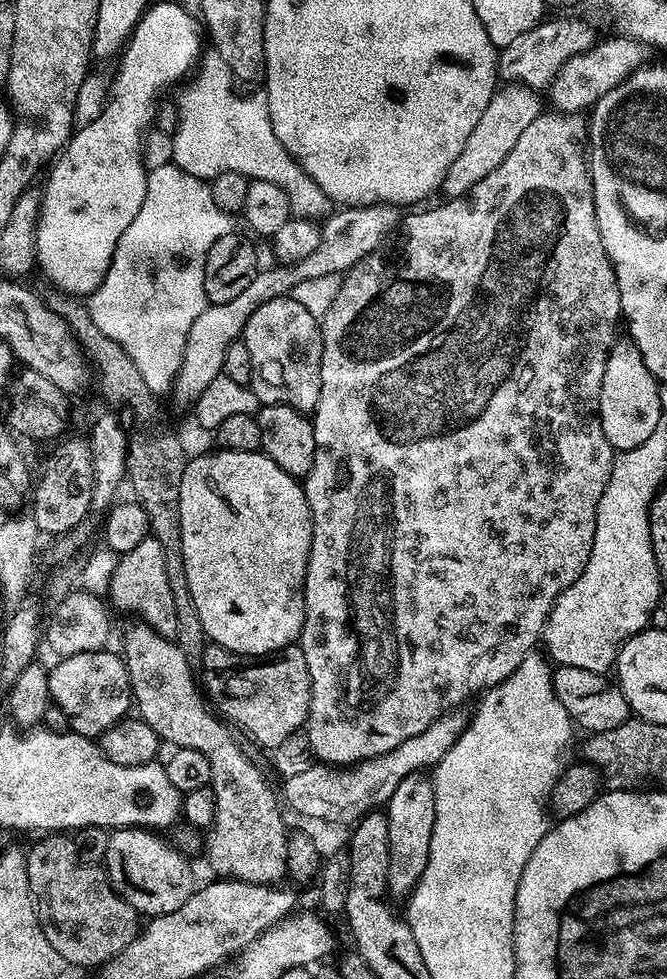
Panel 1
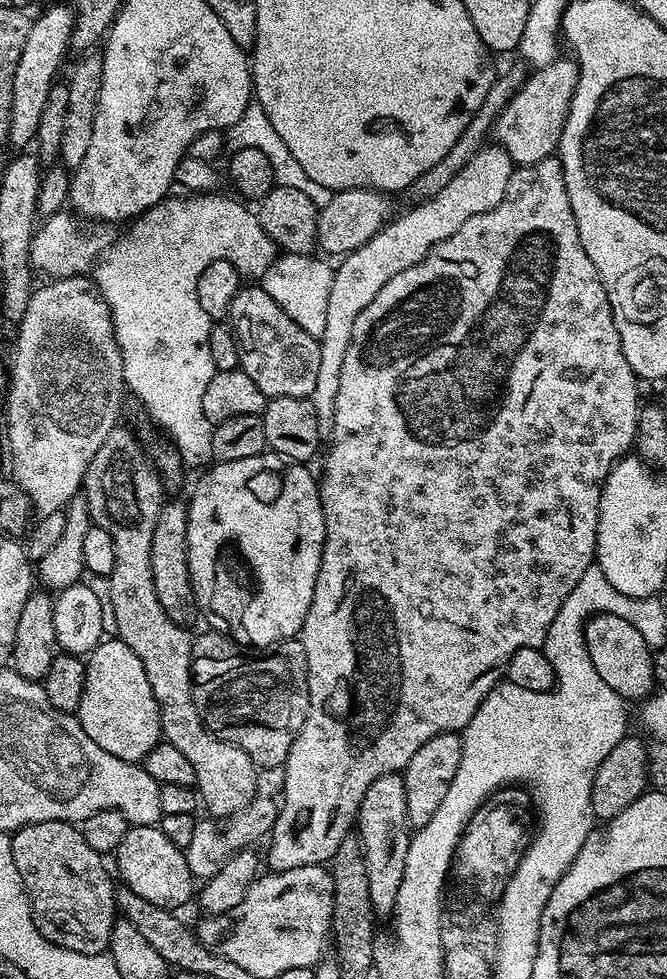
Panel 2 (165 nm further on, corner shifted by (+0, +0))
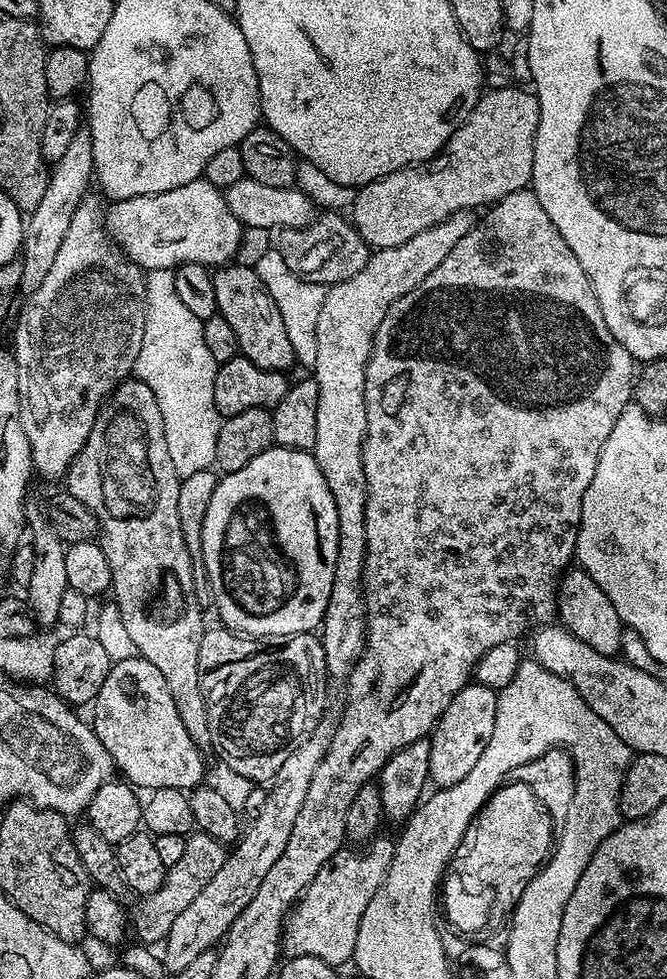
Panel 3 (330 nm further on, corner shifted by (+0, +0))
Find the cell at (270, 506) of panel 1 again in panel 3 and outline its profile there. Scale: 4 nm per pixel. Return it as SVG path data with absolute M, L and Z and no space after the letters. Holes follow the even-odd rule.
M273 446L267 448L262 454L258 454L258 458L253 458L250 462L246 462L246 466L242 466L242 470L234 470L233 472L225 472L219 477L214 486L214 494L210 494L210 506L206 506L206 518L202 518L202 558L206 566L206 574L208 575L208 591L210 593L211 603L216 603L216 612L220 615L219 623L225 628L232 629L233 633L243 634L249 638L259 638L261 636L293 636L299 632L315 633L317 629L324 623L324 615L326 614L326 606L330 602L330 590L334 590L334 566L338 566L338 506L334 506L334 494L330 494L330 486L326 486L326 478L322 474L322 470L318 466L315 455L312 452L299 452L293 448L282 448Z

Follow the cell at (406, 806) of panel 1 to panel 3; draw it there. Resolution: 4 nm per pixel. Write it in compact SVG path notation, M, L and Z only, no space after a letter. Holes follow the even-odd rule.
M470 682L454 698L450 698L450 706L442 710L436 720L436 726L430 733L430 774L429 781L437 789L454 786L454 782L462 782L470 770L474 770L478 758L482 758L482 750L486 750L486 742L490 742L490 734L494 734L494 714L496 713L497 689L487 688L481 684Z

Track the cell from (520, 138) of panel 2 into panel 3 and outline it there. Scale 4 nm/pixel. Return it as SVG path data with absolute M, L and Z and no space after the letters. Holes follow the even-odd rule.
M516 87L485 91L468 116L468 121L444 143L442 151L426 163L414 164L411 168L400 168L365 184L357 191L356 201L350 209L350 223L366 241L369 249L402 246L402 242L410 242L414 234L422 234L422 230L438 226L438 222L450 218L450 214L477 210L476 208L480 207L483 209L510 194L525 191L531 185L534 170L534 138L538 134L540 107L535 91L528 89L527 92L524 88Z

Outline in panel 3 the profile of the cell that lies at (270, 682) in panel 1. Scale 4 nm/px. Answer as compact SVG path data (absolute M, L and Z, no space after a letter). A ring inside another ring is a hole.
M215 627L205 631L198 646L198 674L206 706L203 719L206 736L212 739L213 750L234 775L244 780L254 780L250 782L271 781L282 767L282 762L286 762L286 758L290 758L290 754L294 754L306 738L310 738L325 715L324 699L328 696L330 677L323 639L311 632L249 638L234 634L230 628Z

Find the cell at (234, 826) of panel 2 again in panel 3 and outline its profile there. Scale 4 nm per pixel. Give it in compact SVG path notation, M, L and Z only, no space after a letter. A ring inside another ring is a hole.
M193 831L186 839L186 850L182 850L182 858L166 869L163 886L154 890L154 894L143 897L136 913L131 913L130 928L136 931L135 939L147 946L156 946L167 940L170 926L174 926L174 918L178 918L178 914L182 914L182 910L194 902L194 897L204 889L206 882L210 882L210 878L222 870L225 855L225 845L210 838L205 832Z

